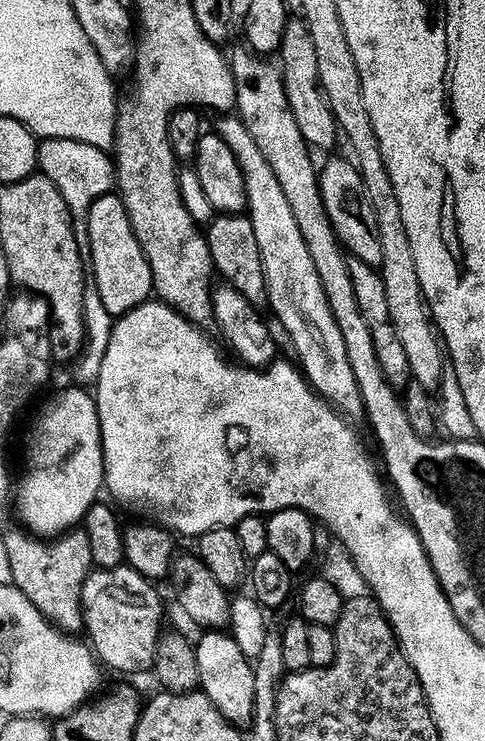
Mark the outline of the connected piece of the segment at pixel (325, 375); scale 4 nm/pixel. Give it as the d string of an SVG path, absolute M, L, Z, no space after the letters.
M235 114L221 116L224 117L214 126L214 132L233 151L245 180L246 214L254 226L258 254L262 254L267 307L272 308L277 322L284 327L296 351L298 367L312 391L327 400L341 416L356 422L364 415L362 394L358 390L354 370L350 370L350 358L346 358L342 330L338 330L338 322L334 322L330 302L326 302L326 290L322 290L322 278L318 278L314 258L310 258L310 250L306 250L306 242L302 242L302 230L298 230L290 202L286 202L286 194L282 194L282 186L278 178L274 178L274 170L270 170L270 162L266 162L262 150L258 150L254 138L250 138L250 130L246 130L240 117Z

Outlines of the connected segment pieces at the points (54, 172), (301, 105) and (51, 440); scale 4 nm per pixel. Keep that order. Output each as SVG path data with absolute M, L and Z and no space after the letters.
M44 138L36 146L36 163L39 171L46 178L50 178L54 186L58 186L72 219L74 238L81 250L87 249L90 242L88 233L90 206L94 206L99 196L109 195L116 182L113 157L98 146L88 145L74 138Z
M289 19L286 30L282 30L278 67L286 90L286 102L290 102L290 114L294 114L294 122L298 122L298 131L302 133L304 141L313 149L334 147L336 136L338 140L336 119L328 99L320 91L318 57L314 54L314 42L303 19Z
M71 387L41 410L28 440L28 469L14 488L14 512L20 515L19 523L41 538L55 538L75 529L104 488L104 451L96 398L83 387Z

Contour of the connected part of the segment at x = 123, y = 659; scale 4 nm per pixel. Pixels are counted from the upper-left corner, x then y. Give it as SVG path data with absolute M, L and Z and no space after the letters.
M121 566L118 568L96 568L89 571L86 582L82 586L82 594L80 595L80 601L82 602L82 610L84 611L84 626L83 631L88 632L86 637L87 643L90 645L97 661L105 669L113 668L116 672L140 672L143 670L151 669L152 659L156 653L156 644L160 641L160 633L162 631L162 625L160 625L160 619L164 616L164 608L160 605L160 596L155 592L153 581L149 580L147 576L144 576L141 572L135 572L134 569L127 566Z

